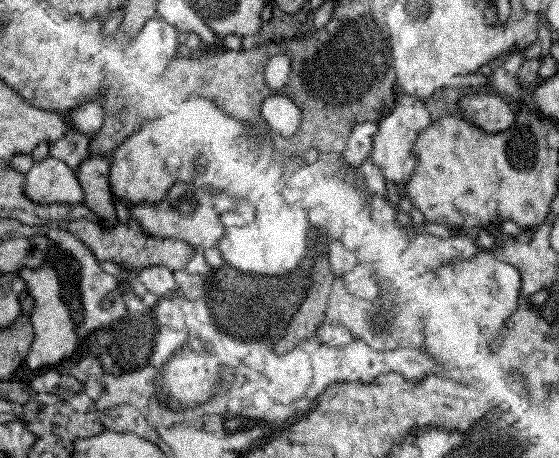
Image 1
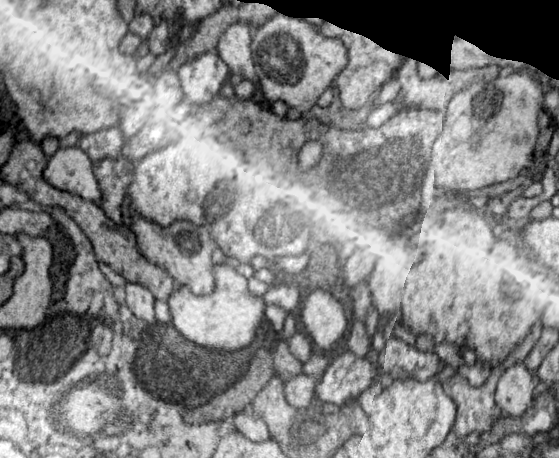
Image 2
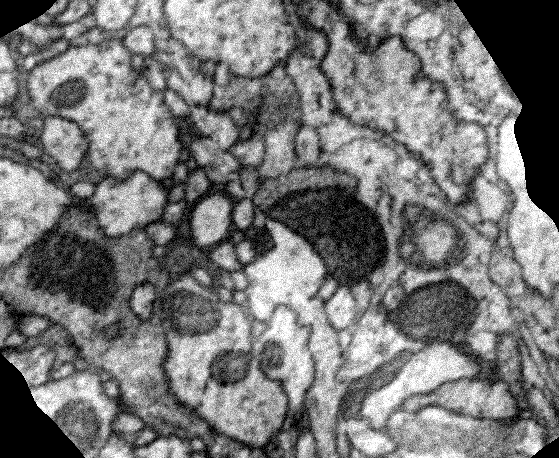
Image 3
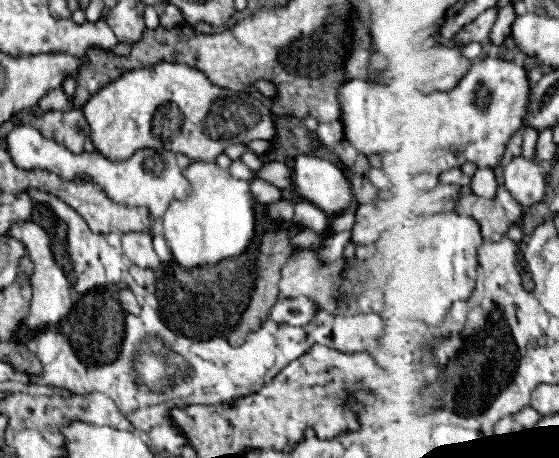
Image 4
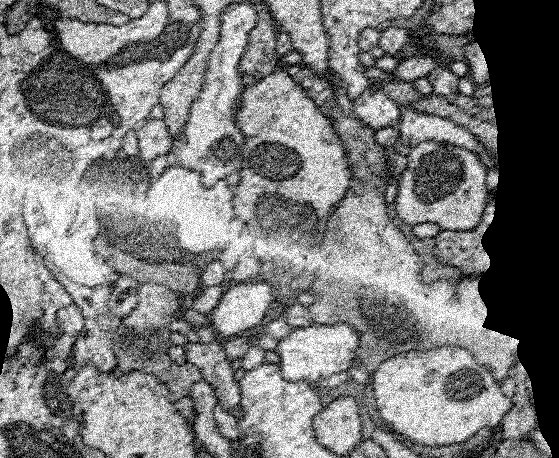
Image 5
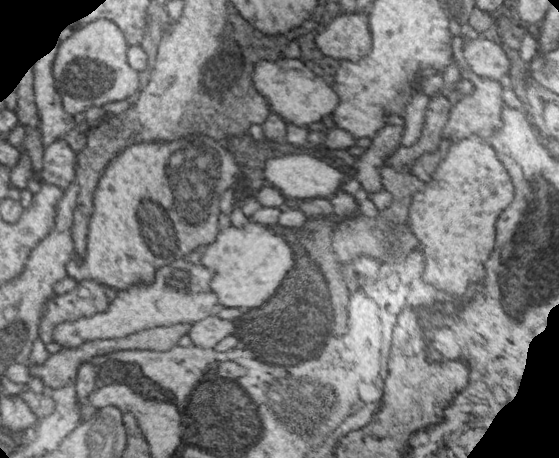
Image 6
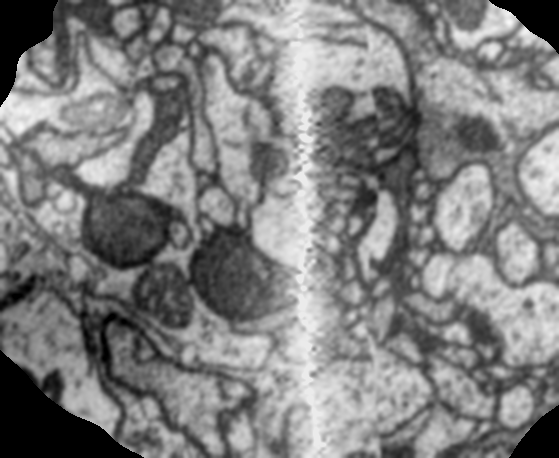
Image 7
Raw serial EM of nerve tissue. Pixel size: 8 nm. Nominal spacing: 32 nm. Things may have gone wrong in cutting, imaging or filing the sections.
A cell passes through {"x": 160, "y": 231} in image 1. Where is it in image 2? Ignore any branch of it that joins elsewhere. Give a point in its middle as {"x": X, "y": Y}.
{"x": 185, "y": 253}

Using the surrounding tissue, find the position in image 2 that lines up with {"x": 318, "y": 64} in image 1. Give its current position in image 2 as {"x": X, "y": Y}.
{"x": 351, "y": 164}

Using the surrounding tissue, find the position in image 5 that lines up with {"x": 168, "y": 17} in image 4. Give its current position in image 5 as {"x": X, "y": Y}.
{"x": 391, "y": 156}

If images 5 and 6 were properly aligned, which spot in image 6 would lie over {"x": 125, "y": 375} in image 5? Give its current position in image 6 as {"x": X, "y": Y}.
{"x": 423, "y": 238}

